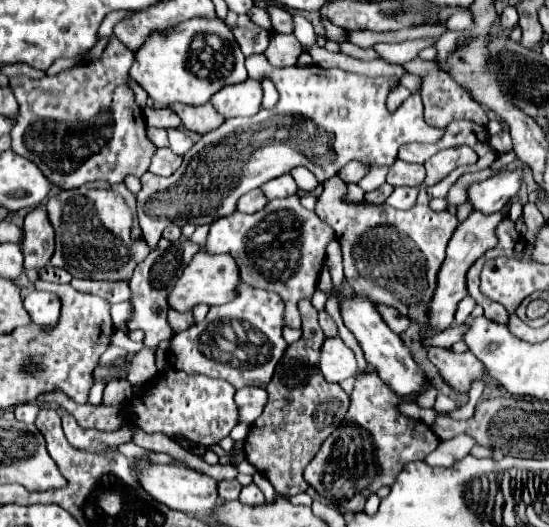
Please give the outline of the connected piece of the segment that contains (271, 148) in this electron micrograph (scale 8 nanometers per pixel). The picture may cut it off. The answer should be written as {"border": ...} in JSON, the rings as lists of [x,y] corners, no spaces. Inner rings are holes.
{"border":[[[264,54],[251,55],[246,58],[245,66],[248,74],[256,74],[256,66],[267,66],[263,72],[281,93],[281,99],[273,111],[259,111],[255,117],[239,117],[225,119],[223,125],[215,131],[205,133],[183,157],[183,165],[171,177],[157,177],[153,173],[145,173],[141,177],[141,191],[137,193],[137,215],[145,235],[145,241],[155,247],[161,239],[165,223],[169,225],[209,225],[219,217],[231,215],[235,211],[235,203],[241,195],[251,189],[261,187],[263,183],[291,173],[293,167],[305,165],[321,183],[339,173],[339,169],[351,159],[369,161],[371,165],[391,167],[397,161],[399,147],[407,143],[437,143],[441,141],[445,129],[431,127],[423,119],[423,103],[421,97],[409,97],[395,113],[385,109],[385,99],[393,85],[399,85],[399,79],[391,77],[367,77],[355,75],[343,69],[323,69],[317,65],[300,67],[297,65],[276,68],[270,65]]]}

